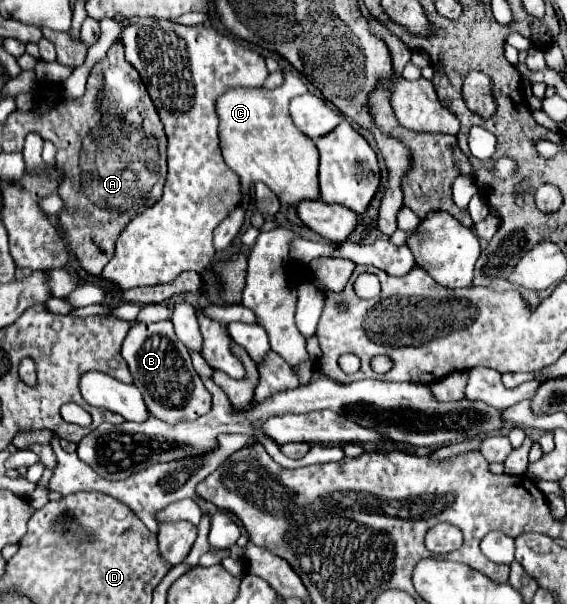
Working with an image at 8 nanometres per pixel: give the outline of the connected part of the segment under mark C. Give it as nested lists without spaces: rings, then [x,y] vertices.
[[[286,72],[283,85],[273,91],[261,91],[259,87],[241,89],[227,91],[217,99],[221,153],[227,167],[241,177],[243,201],[240,206],[243,209],[250,204],[250,191],[257,181],[265,183],[281,203],[287,205],[297,205],[301,199],[319,199],[317,147],[313,139],[301,135],[301,131],[293,127],[293,119],[289,119],[289,99],[305,91],[307,87],[301,79]]]

